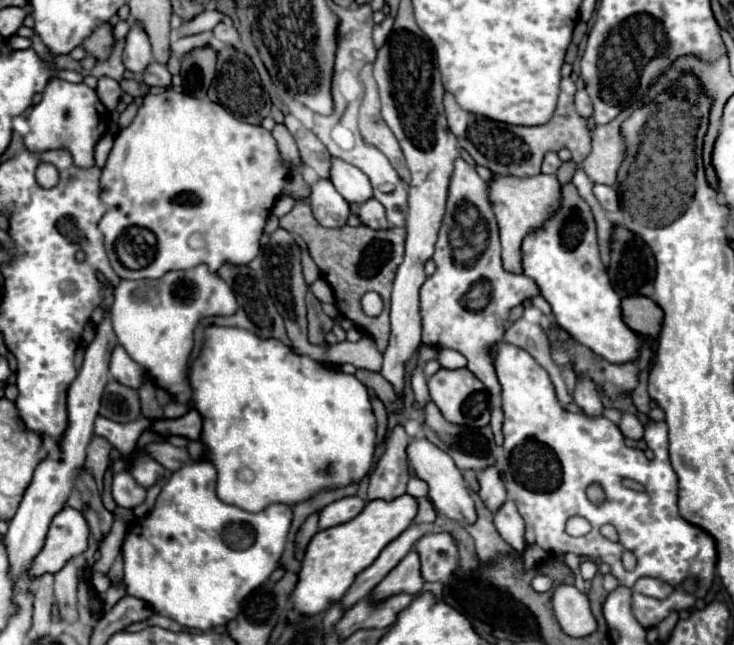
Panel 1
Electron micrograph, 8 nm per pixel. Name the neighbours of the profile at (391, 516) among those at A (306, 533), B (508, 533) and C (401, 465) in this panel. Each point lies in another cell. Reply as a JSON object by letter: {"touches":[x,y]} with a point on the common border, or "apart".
{"A":{"touches":[307,545]},"B":"apart","C":{"touches":[387,500]}}

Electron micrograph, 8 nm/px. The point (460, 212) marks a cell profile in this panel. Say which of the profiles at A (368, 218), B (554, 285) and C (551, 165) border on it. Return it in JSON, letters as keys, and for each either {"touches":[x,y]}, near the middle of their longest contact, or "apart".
{"A":"apart","B":{"touches":[534,281]},"C":"apart"}

